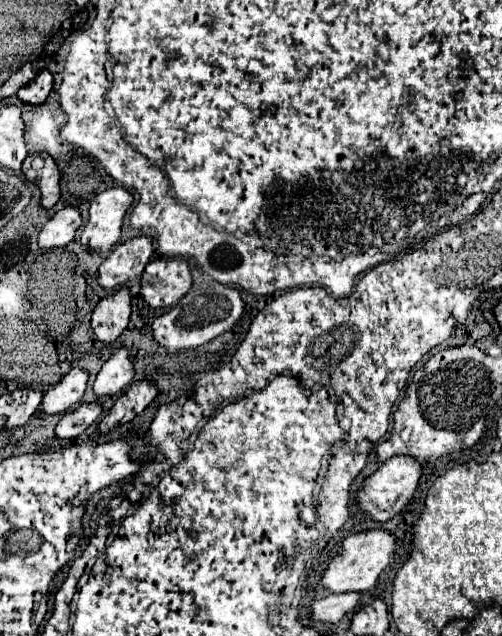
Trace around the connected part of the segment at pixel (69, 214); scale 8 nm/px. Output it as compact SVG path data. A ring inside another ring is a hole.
M65 206L53 214L53 218L43 226L39 234L41 248L61 248L75 238L81 226L81 212L75 206Z

